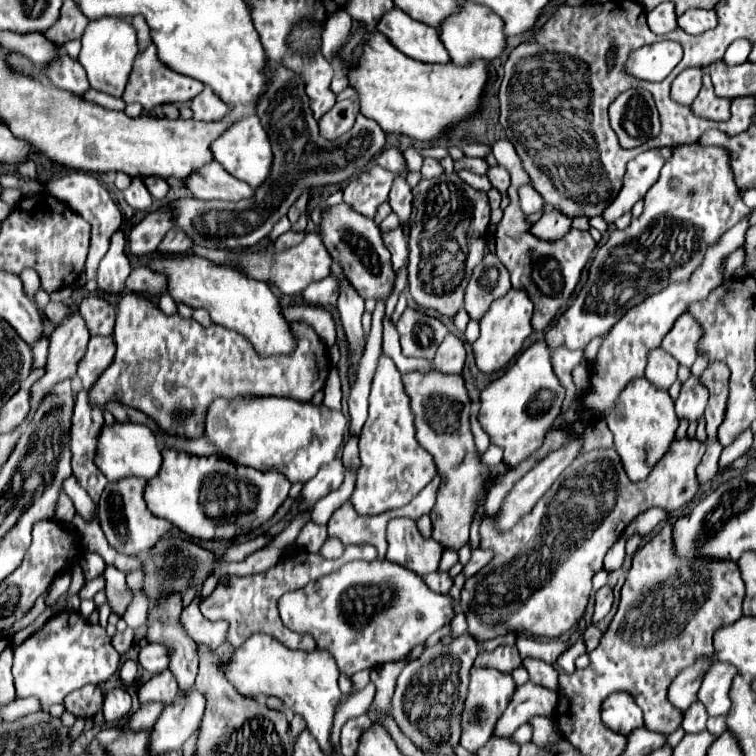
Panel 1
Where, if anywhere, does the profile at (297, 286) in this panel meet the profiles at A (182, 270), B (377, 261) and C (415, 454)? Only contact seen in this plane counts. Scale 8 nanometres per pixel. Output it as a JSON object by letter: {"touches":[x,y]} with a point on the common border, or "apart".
{"A":{"touches":[255,278]},"B":{"touches":[324,247]},"C":"apart"}

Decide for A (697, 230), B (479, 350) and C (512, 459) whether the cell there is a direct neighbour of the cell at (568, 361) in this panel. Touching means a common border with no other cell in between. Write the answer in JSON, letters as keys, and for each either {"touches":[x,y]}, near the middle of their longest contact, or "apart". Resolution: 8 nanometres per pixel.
{"A":{"touches":[567,347]},"B":"apart","C":{"touches":[558,378]}}

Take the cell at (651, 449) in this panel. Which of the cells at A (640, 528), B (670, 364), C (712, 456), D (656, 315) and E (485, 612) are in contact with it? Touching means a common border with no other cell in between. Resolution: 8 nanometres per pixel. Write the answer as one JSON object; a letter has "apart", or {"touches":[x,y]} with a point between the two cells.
{"A":"apart","B":{"touches":[653,384]},"C":"apart","D":{"touches":[626,387]},"E":{"touches":[650,471]}}

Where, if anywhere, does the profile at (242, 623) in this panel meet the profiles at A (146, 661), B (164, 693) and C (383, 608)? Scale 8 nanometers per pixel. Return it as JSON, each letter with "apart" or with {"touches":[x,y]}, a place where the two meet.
{"A":"apart","B":"apart","C":{"touches":[304,586]}}

